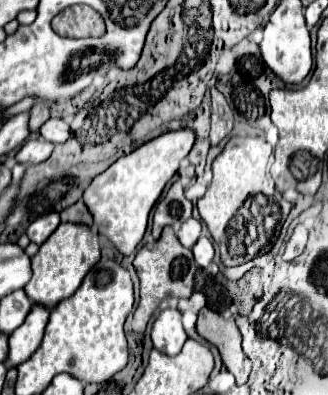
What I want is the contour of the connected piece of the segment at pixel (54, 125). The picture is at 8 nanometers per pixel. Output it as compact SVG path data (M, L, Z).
M49 118L49 120L41 126L39 134L41 134L45 140L53 142L53 144L63 144L63 142L69 140L69 136L71 136L71 128L69 128L69 124L67 124L65 120Z

